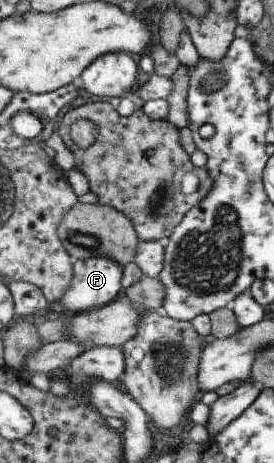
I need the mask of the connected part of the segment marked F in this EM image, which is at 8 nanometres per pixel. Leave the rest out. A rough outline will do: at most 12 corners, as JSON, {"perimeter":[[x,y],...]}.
{"perimeter":[[110,257],[75,261],[59,303],[65,314],[119,299],[120,265]]}

